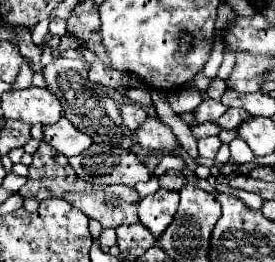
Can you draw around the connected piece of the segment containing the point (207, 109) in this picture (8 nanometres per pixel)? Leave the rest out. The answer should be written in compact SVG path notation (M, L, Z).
M208 98L208 100L204 100L204 102L196 108L194 116L196 116L198 124L200 124L200 122L212 122L212 120L216 120L218 116L222 116L226 110L228 110L228 108L226 108L224 104L214 102L212 98Z

